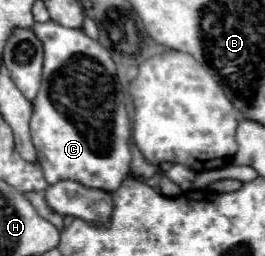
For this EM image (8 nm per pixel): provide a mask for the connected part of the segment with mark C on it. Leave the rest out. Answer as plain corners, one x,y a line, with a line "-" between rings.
52,20
36,22
32,32
40,36
44,44
44,72
42,84
34,104
34,116
30,122
32,142
38,152
38,164
42,166
48,184
60,180
74,180
88,188
100,188
116,192
130,170
130,120
124,106
124,92
116,76
116,64
108,48
88,38
82,30
64,28

